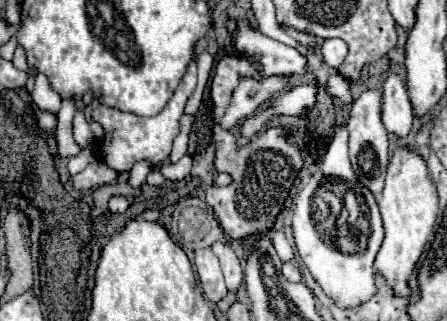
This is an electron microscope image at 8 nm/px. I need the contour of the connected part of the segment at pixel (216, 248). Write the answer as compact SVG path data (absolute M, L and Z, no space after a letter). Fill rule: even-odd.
M216 241L212 245L212 251L220 259L220 265L222 265L222 271L224 271L224 277L226 277L226 287L236 293L240 283L242 283L242 275L244 275L244 269L240 267L240 259L236 257L236 253L234 253L230 243Z

